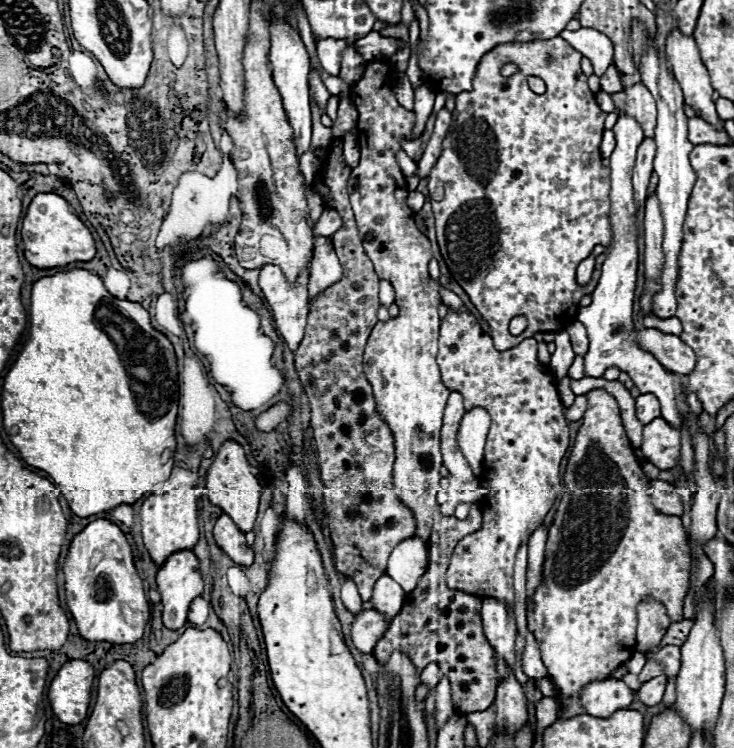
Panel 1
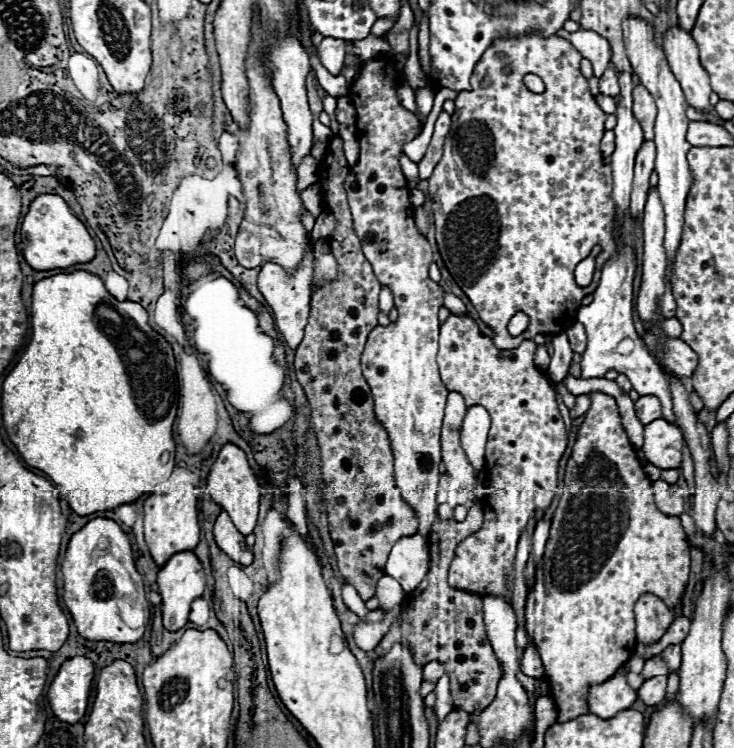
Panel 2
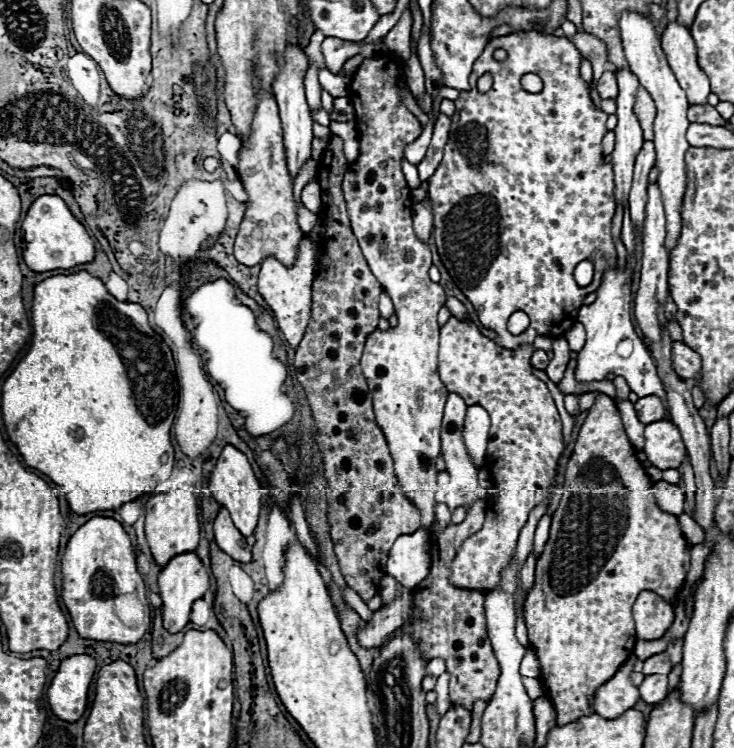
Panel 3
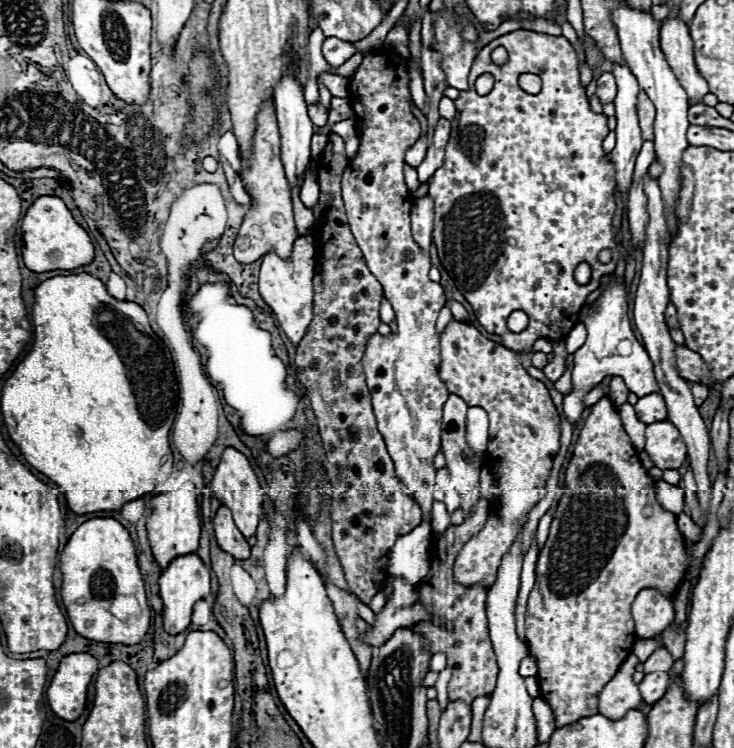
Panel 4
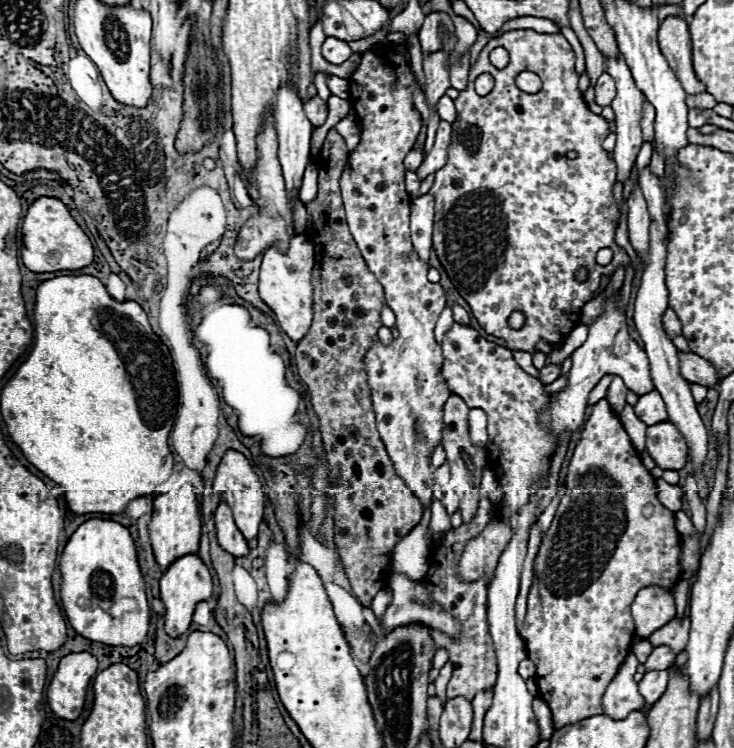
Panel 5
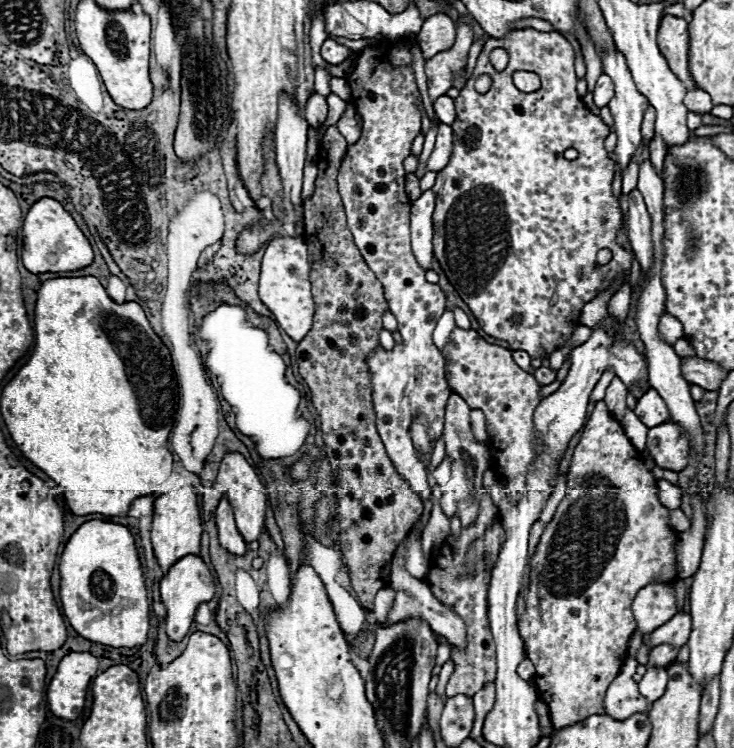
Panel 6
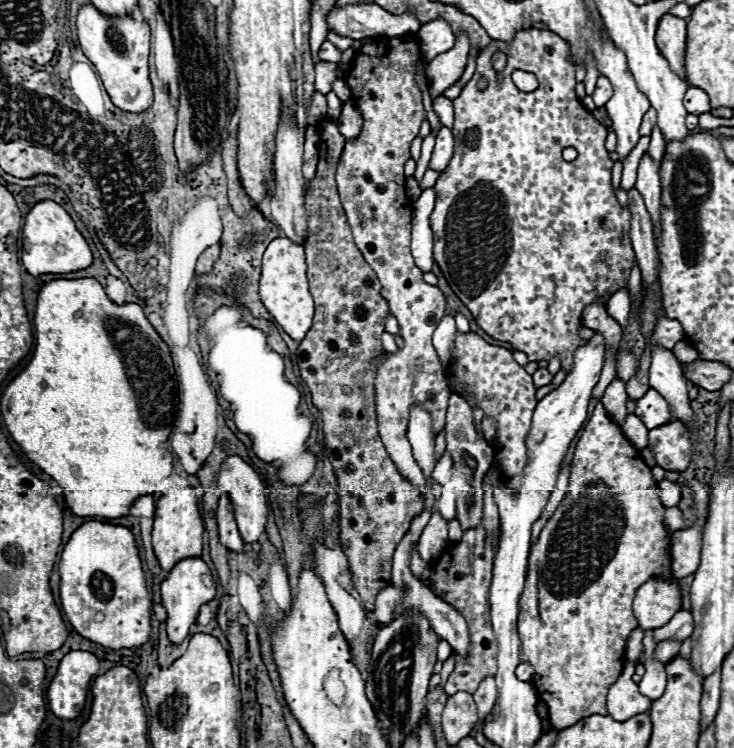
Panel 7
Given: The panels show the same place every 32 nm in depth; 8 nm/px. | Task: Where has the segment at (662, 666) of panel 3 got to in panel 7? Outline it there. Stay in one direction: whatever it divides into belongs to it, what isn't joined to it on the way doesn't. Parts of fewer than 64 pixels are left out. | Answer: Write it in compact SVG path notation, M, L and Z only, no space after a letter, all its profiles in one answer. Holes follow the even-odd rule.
M662 640L658 646L656 646L656 652L654 656L660 660L660 662L670 662L680 650L680 642L674 642L674 640Z

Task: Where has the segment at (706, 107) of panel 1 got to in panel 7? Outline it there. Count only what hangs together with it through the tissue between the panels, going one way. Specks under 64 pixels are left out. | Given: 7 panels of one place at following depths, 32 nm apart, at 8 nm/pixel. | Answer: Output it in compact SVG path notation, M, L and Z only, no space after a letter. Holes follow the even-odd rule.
M664 14L656 28L656 44L662 56L670 62L678 76L684 76L684 50L686 50L686 20Z

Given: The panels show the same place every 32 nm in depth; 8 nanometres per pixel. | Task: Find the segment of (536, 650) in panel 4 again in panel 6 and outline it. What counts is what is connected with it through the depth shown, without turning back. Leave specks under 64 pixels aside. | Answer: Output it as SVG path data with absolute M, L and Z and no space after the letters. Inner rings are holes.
M600 400L594 408L594 412L590 414L588 422L584 424L580 442L574 450L572 456L572 464L568 470L568 494L564 496L564 500L560 502L554 518L546 524L540 542L534 550L534 556L530 558L530 584L524 592L524 614L518 622L518 630L520 630L520 638L524 640L524 658L534 662L536 674L532 678L538 696L542 702L548 704L550 708L550 718L552 718L552 726L554 730L572 726L574 722L580 722L582 718L588 718L592 714L604 714L604 694L606 688L610 686L610 682L614 682L614 678L620 674L622 662L626 660L626 652L628 652L628 640L632 636L632 632L636 630L636 622L632 616L632 600L636 596L636 592L650 584L650 582L672 582L676 578L676 570L674 570L674 540L676 540L676 532L670 528L668 524L668 508L664 508L656 496L656 480L652 478L652 472L646 468L640 452L630 444L628 436L624 434L622 426L618 420L612 418L612 414L608 412L606 404Z

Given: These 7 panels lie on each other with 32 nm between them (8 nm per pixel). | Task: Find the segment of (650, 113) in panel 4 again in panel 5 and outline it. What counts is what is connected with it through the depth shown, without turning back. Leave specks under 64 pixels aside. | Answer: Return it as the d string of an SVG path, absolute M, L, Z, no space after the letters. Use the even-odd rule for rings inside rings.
M646 104L642 110L642 134L646 142L654 140L654 106Z

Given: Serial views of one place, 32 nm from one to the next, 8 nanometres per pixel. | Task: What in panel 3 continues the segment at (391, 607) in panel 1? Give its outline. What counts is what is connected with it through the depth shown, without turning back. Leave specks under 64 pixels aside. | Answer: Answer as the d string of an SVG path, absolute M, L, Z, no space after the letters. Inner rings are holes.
M384 576L378 588L378 594L382 596L384 604L390 604L396 598L396 580L392 576Z

